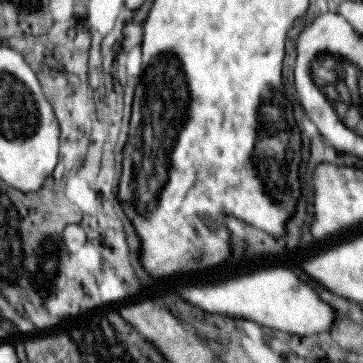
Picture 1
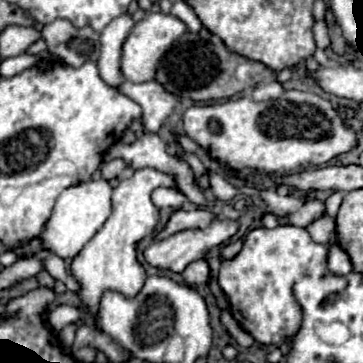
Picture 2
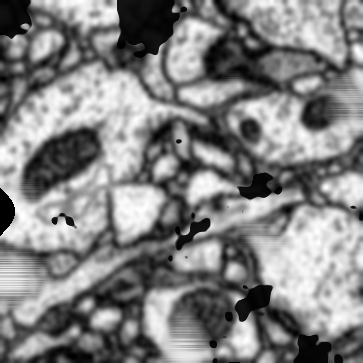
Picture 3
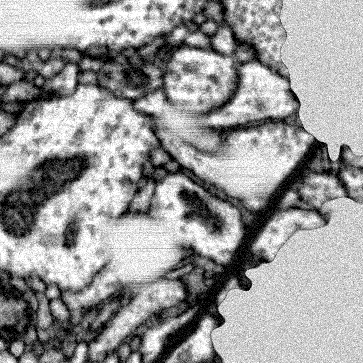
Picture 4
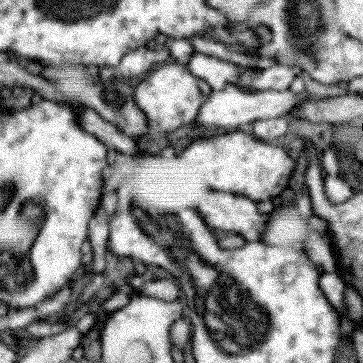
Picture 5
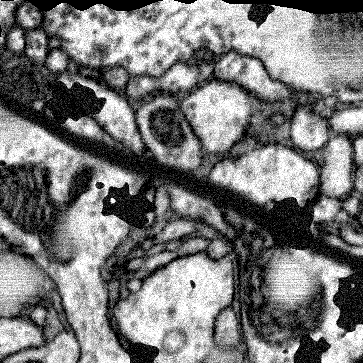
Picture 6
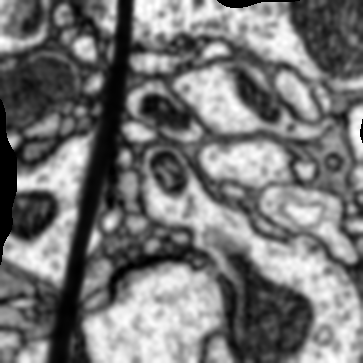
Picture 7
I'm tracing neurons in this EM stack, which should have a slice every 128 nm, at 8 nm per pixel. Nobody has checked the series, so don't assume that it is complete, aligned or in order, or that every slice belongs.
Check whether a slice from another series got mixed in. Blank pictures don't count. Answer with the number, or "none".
1

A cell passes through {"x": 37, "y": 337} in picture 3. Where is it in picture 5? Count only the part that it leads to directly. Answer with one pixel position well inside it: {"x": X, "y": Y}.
{"x": 0, "y": 356}

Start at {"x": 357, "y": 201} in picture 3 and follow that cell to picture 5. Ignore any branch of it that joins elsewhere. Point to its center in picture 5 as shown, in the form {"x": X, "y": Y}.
{"x": 320, "y": 252}

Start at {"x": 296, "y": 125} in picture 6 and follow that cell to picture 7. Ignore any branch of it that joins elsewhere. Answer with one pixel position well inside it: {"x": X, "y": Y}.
{"x": 295, "y": 92}

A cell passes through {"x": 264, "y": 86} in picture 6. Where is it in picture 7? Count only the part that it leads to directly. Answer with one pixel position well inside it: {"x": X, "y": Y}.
{"x": 217, "y": 50}

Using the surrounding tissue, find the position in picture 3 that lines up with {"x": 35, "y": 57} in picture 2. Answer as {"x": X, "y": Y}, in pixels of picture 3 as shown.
{"x": 68, "y": 67}

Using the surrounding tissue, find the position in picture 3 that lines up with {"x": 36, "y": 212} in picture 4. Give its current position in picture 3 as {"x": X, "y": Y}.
{"x": 48, "y": 189}

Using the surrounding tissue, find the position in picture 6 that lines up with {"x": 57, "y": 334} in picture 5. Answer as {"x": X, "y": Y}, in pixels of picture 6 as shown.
{"x": 98, "y": 312}

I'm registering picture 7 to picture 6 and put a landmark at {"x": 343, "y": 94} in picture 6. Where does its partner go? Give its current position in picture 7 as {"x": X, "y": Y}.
{"x": 337, "y": 79}

